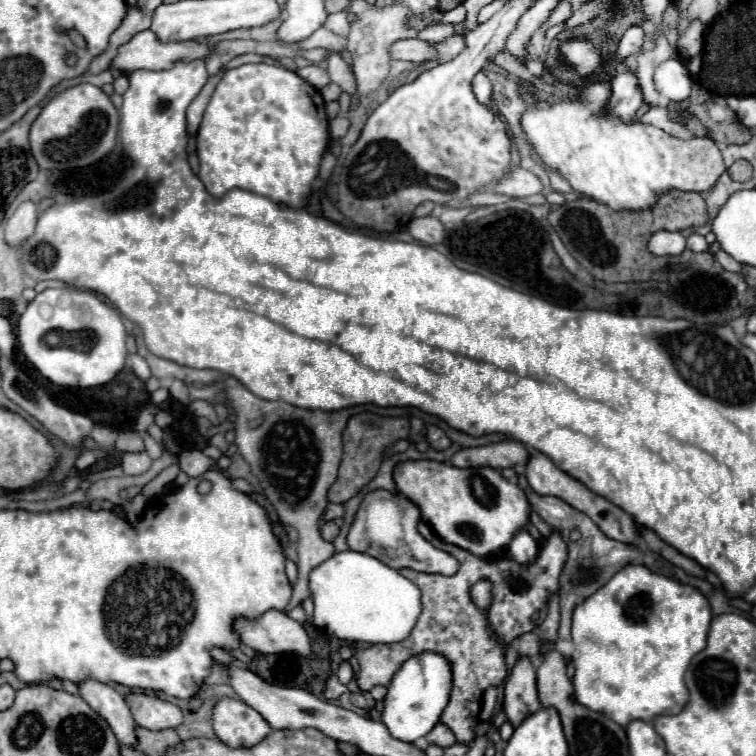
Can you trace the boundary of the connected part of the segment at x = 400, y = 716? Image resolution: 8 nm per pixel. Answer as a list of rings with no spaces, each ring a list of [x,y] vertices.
[[[420,652],[408,658],[400,670],[394,674],[386,688],[382,722],[388,726],[390,734],[402,742],[416,742],[424,738],[440,720],[452,690],[452,664],[444,654]]]

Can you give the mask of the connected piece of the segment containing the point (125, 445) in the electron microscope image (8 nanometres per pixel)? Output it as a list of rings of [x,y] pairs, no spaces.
[[[128,430],[128,432],[122,432],[116,440],[117,452],[141,452],[144,450],[144,444],[142,444],[142,438],[138,436],[138,432],[134,430]]]

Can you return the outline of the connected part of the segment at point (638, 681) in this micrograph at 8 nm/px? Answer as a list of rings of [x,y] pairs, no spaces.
[[[640,564],[624,566],[574,610],[572,640],[576,650],[572,654],[572,662],[576,666],[576,674],[572,682],[578,702],[620,726],[628,726],[632,720],[652,722],[660,714],[678,714],[690,698],[684,684],[684,672],[694,654],[706,648],[710,620],[710,604],[698,588],[654,574]]]

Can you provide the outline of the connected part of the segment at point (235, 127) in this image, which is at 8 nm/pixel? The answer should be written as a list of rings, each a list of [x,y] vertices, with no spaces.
[[[244,64],[224,72],[210,96],[202,124],[196,136],[196,152],[200,158],[200,180],[206,190],[220,198],[232,188],[248,190],[270,198],[278,204],[300,208],[306,204],[310,184],[318,174],[322,154],[328,148],[328,118],[320,92],[302,80],[296,72],[270,64]]]

